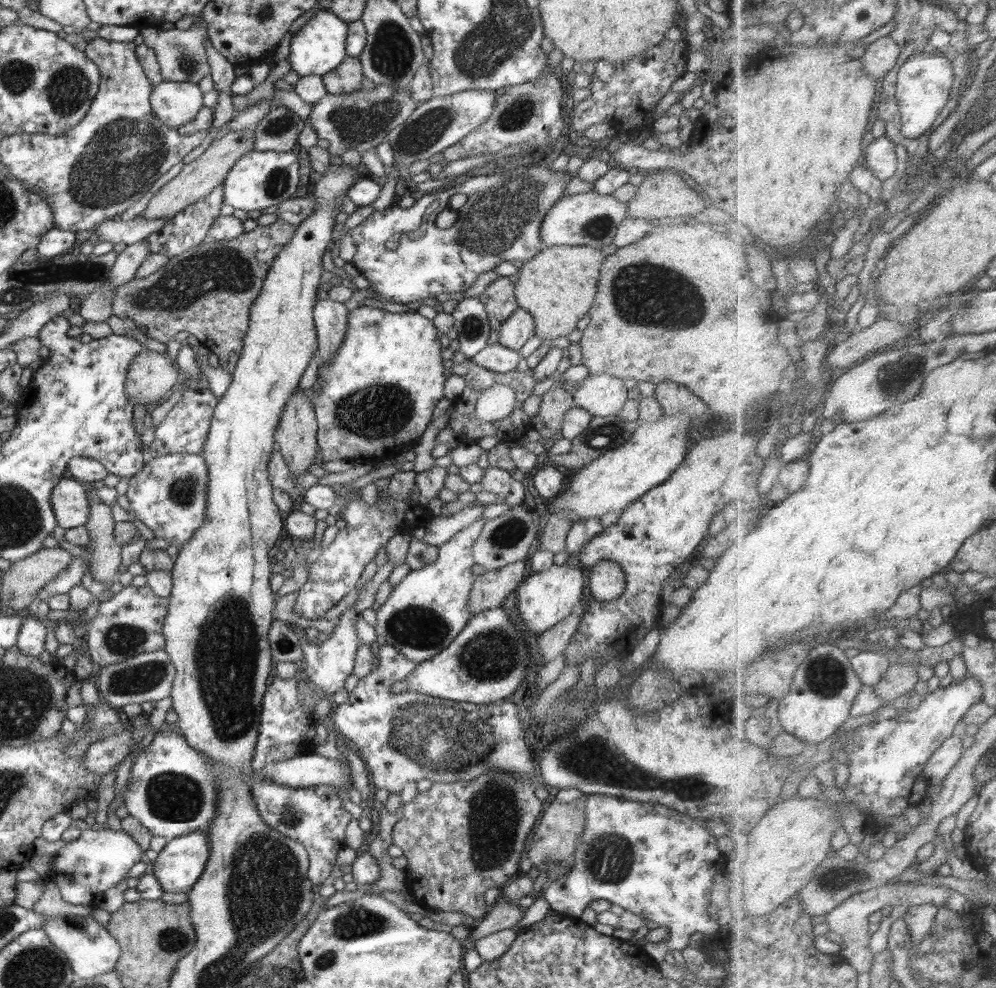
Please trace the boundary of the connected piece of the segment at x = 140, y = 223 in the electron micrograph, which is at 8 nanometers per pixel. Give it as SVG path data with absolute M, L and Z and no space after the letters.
M135 218L128 222L120 220L106 220L101 223L95 230L99 235L98 242L112 242L112 244L118 244L118 242L124 242L126 246L130 246L138 241L146 239L148 234L152 234L158 231L166 222L169 222L169 218L158 218L157 220L142 220Z

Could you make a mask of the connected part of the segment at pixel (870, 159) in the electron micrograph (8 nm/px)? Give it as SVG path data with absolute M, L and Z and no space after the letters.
M887 135L873 141L866 154L867 166L882 180L894 177L900 168L897 144Z

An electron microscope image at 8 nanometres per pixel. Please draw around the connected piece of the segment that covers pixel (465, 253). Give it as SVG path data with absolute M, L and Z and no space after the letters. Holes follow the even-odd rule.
M548 156L548 160L538 166L528 164L528 162L516 162L514 166L506 164L504 168L500 168L498 174L472 176L464 180L462 184L449 183L440 190L426 192L411 208L401 208L398 203L397 205L392 203L386 210L375 211L362 224L348 231L354 238L357 248L351 263L358 268L362 276L370 281L370 289L375 299L407 304L420 300L420 298L434 297L441 292L465 292L480 274L494 270L501 262L520 260L525 263L532 260L544 248L542 239L540 239L542 222L553 208L552 206L564 196L564 188L572 180L572 174L566 169L560 171L550 169L550 158L551 156ZM460 192L466 194L468 199L462 208L455 211L457 213L456 223L447 230L438 228L436 218L444 210L451 210L450 198ZM434 200L440 202L440 207L425 223L424 234L418 238L409 236L420 227L426 209ZM394 234L401 234L399 247L396 250L386 249L386 240Z

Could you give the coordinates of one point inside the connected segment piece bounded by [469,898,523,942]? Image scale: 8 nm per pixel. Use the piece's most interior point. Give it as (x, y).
(503, 914)

